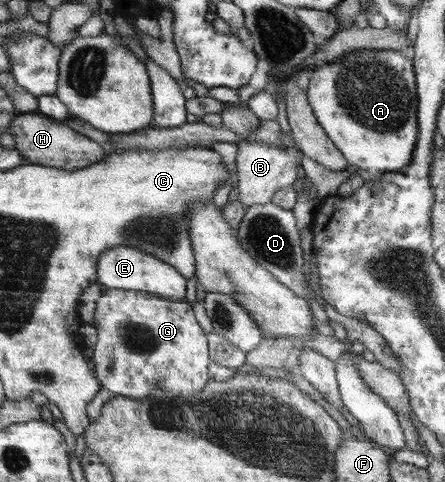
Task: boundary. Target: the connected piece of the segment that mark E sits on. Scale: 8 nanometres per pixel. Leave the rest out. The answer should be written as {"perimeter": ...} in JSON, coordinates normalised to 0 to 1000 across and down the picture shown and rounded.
{"perimeter":[[[270,508],[267,515],[243,517],[222,535],[222,587],[252,600],[297,600],[324,604],[355,616],[373,616],[387,624],[418,622],[418,575],[391,552],[364,544],[321,519]]]}

